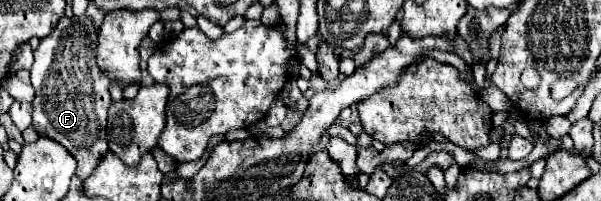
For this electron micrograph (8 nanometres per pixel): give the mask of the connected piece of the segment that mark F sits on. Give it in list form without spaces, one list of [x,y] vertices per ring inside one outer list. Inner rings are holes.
[[[64,17],[56,25],[54,33],[40,41],[34,51],[36,61],[30,69],[32,85],[36,89],[32,101],[32,127],[38,135],[54,139],[72,153],[78,161],[76,175],[80,179],[88,179],[108,153],[106,111],[112,99],[108,93],[110,81],[96,65],[96,39],[98,33],[88,17]],[[68,61],[74,61],[74,69],[68,69]]]

